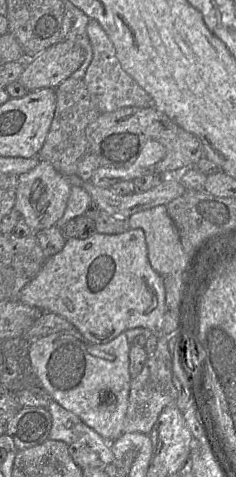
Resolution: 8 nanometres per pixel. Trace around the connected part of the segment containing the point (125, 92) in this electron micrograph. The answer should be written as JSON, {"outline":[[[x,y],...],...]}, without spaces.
{"outline":[[[90,19],[86,31],[93,56],[83,77],[83,81],[100,114],[114,112],[126,107],[154,107],[154,101],[151,96],[122,69],[116,56],[115,47],[102,26],[96,20]]]}

